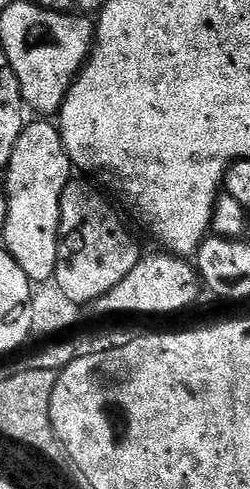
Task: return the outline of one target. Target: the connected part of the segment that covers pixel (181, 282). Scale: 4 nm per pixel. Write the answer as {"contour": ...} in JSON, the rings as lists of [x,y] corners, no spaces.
{"contour":[[[171,253],[159,254],[141,257],[129,275],[95,303],[95,310],[121,311],[124,315],[131,311],[136,315],[172,315],[175,311],[186,310],[202,292],[200,276],[187,258]]]}

